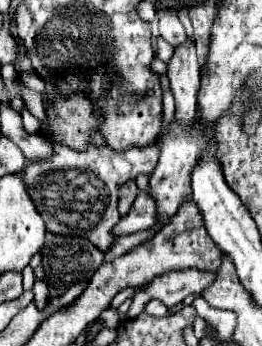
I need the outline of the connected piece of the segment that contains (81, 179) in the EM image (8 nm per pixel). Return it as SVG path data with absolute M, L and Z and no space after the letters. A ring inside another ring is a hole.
M40 129L38 135L42 135L52 145L52 155L48 159L26 163L22 181L36 211L44 219L46 229L58 235L78 235L108 253L112 243L118 239L118 235L114 235L114 223L120 221L118 187L128 179L136 179L140 173L150 175L158 163L160 145L154 143L142 149L130 147L126 151L90 145L88 149L78 151L62 145L52 137L52 133L44 129Z

